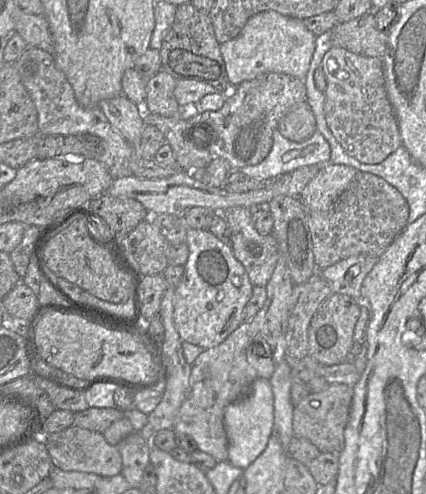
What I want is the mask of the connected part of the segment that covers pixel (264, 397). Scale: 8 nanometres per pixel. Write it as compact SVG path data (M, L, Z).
M256 379L249 392L224 410L224 428L228 437L228 459L233 466L247 468L267 446L274 428L274 395L269 379Z

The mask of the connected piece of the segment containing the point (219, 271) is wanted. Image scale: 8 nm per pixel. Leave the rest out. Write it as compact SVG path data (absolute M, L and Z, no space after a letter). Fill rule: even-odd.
M188 228L186 243L189 256L174 290L173 321L182 341L209 349L222 343L244 322L244 309L252 297L254 286L244 266L235 258L230 244L223 243L209 230Z

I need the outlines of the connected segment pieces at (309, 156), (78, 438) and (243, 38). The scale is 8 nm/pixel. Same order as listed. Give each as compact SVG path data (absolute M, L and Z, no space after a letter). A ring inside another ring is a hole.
M276 129L272 148L266 158L259 164L243 167L240 171L253 179L266 180L303 166L328 164L330 156L330 145L318 130L303 142L293 142Z
M73 425L52 435L42 435L42 438L54 470L91 473L100 477L113 477L121 474L122 457L116 446L106 442L102 433Z
M264 11L252 16L239 33L220 45L229 83L238 86L261 74L276 72L304 80L315 51L316 36L303 20L284 16L275 11Z

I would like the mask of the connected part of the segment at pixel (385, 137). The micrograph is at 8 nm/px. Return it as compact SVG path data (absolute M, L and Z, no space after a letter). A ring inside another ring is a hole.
M331 47L322 68L327 80L325 120L337 142L351 157L364 164L379 164L402 146L397 119L389 101L382 58L354 54Z

